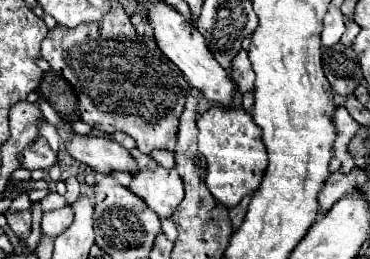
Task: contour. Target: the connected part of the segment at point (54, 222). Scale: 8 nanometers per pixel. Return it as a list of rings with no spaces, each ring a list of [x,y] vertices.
[[[60,208],[60,210],[52,210],[52,212],[44,212],[42,216],[42,234],[56,240],[70,224],[72,224],[74,214],[70,212],[70,208]]]

